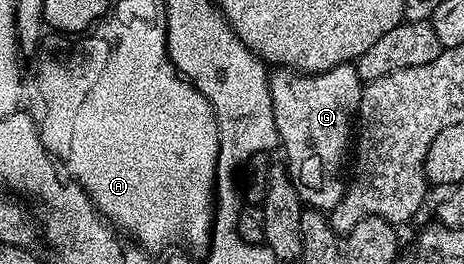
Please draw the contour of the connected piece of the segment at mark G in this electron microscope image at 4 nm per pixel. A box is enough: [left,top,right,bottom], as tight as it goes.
[268,63,363,211]

